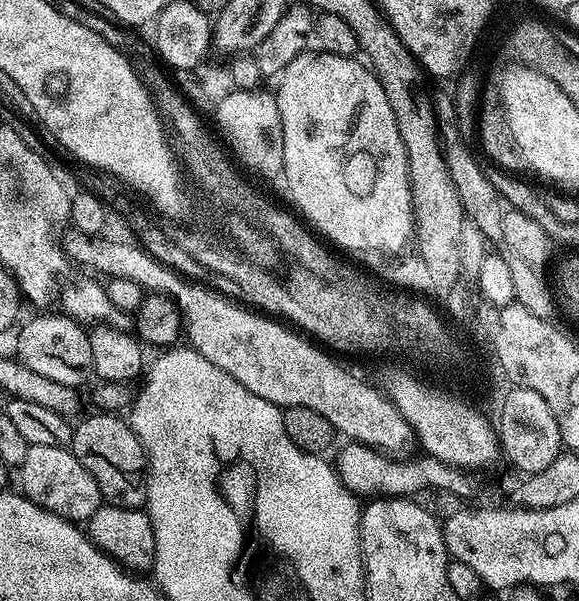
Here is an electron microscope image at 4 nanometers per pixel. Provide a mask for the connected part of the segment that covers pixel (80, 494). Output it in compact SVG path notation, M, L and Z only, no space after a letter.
M30 445L28 454L25 455L22 466L17 468L18 483L21 494L31 499L37 507L43 507L45 511L51 511L53 515L59 515L62 519L69 519L75 525L85 524L96 513L96 509L103 506L104 500L92 473L80 465L70 447L57 447L56 445Z

